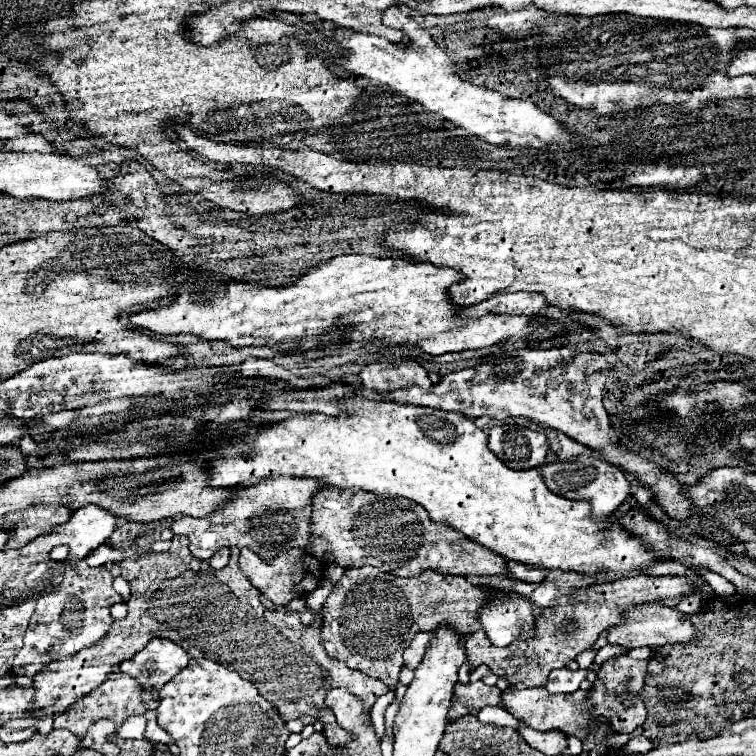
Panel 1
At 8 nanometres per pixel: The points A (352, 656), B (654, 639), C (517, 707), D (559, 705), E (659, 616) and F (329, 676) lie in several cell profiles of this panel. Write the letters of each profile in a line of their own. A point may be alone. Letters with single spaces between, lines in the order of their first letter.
A
B E
C D
F

